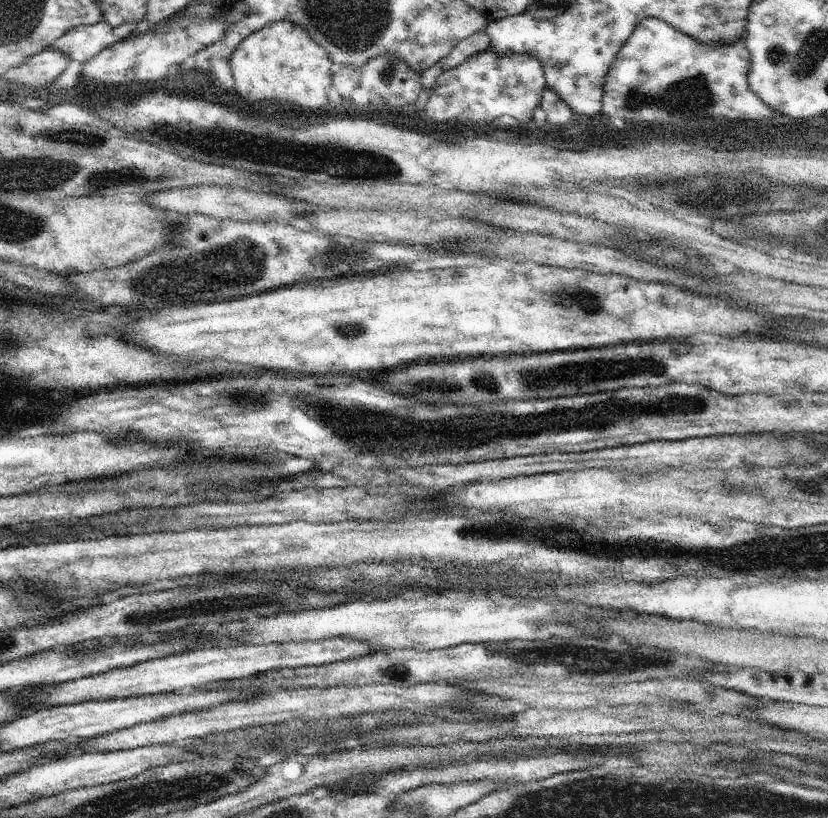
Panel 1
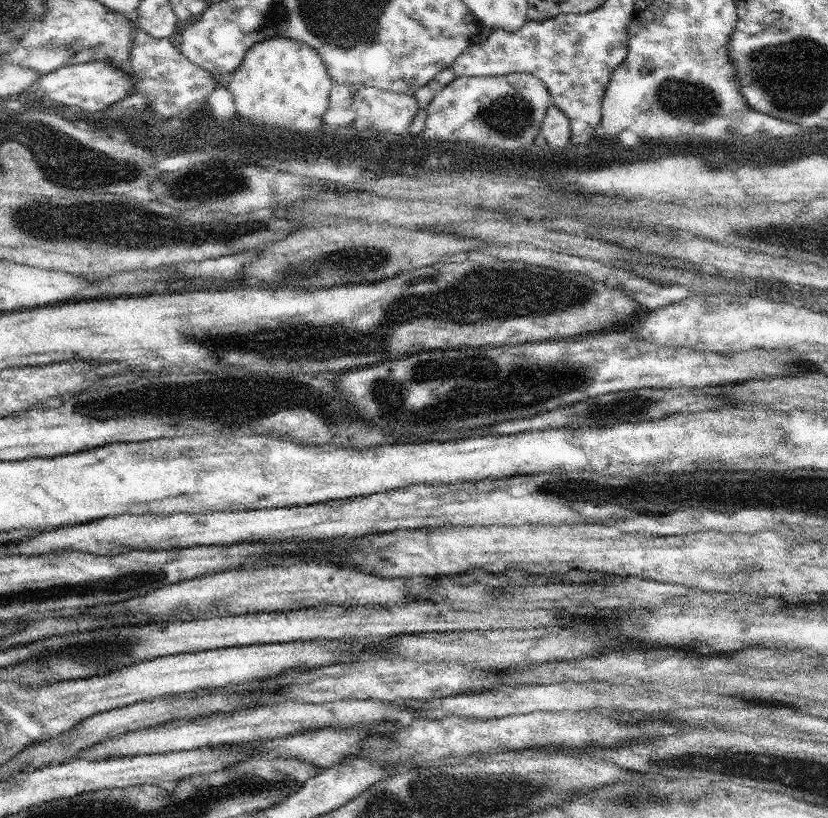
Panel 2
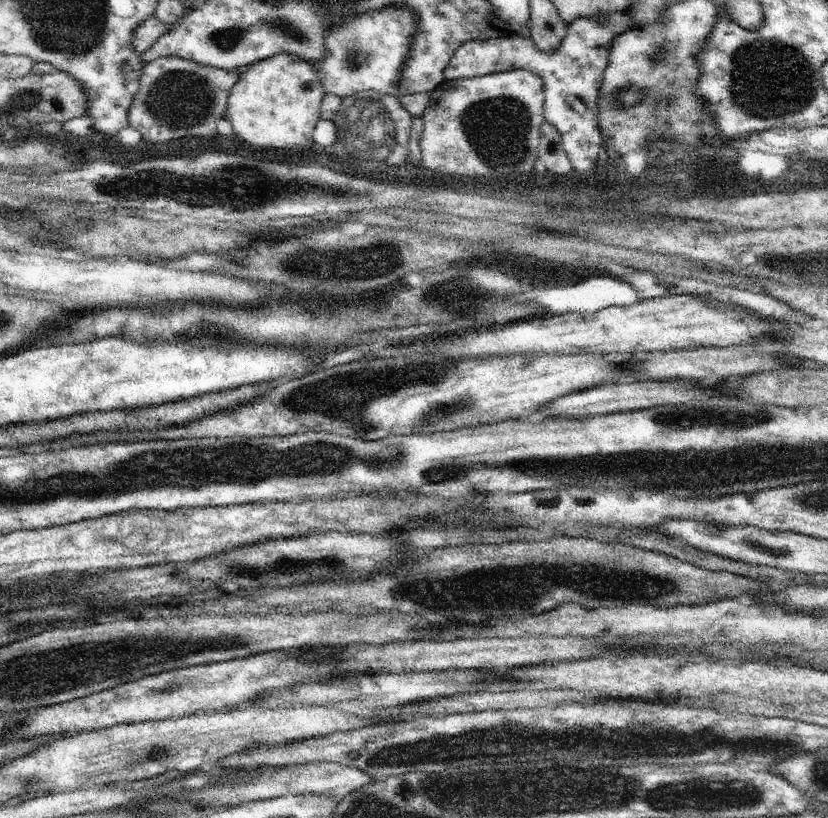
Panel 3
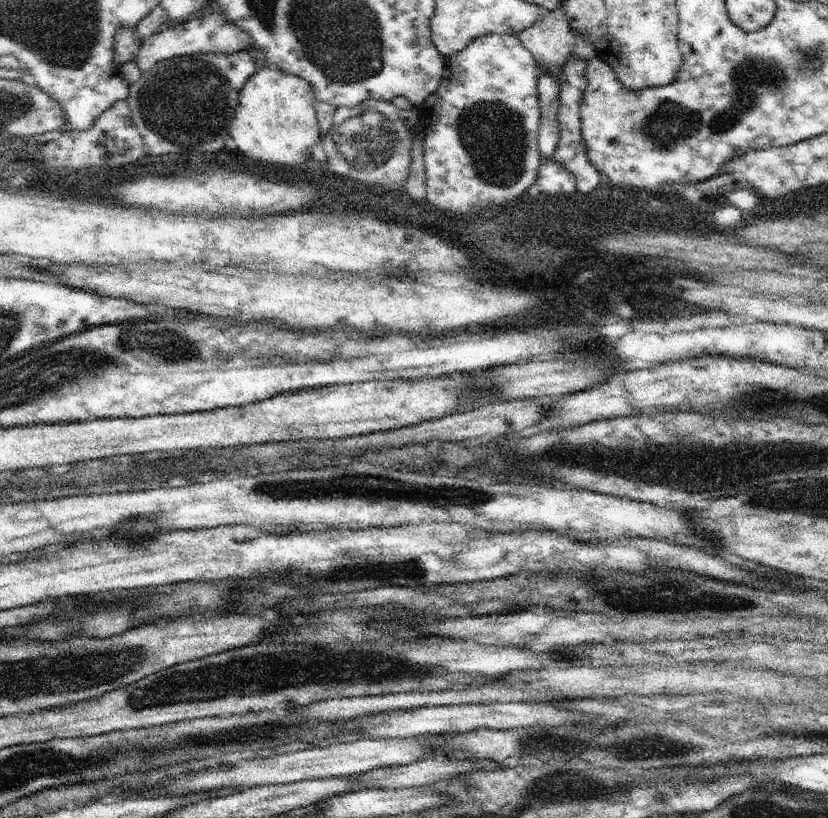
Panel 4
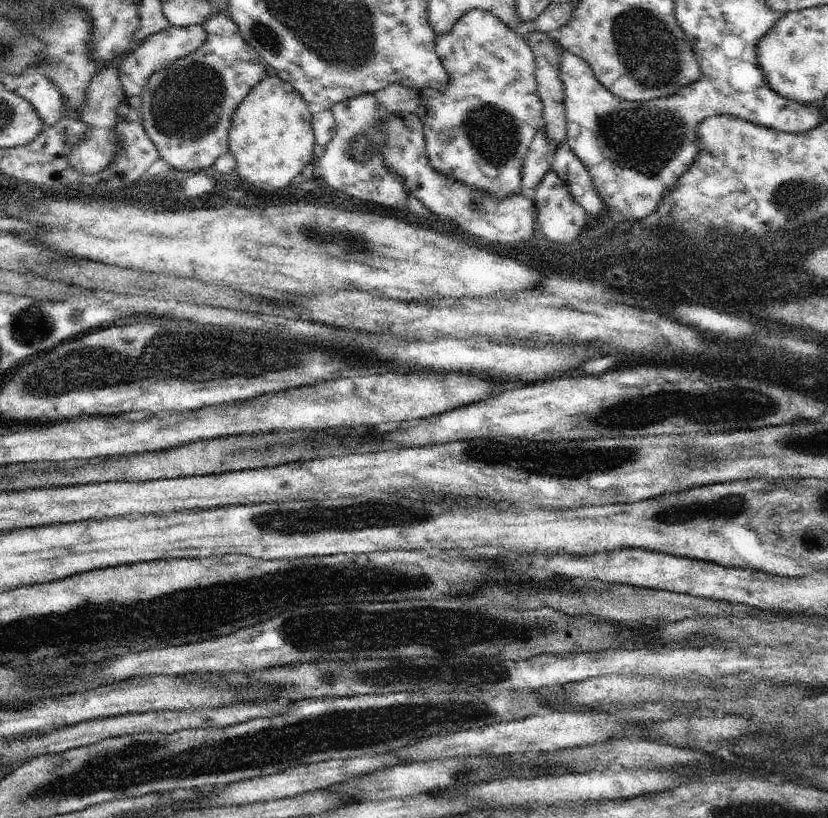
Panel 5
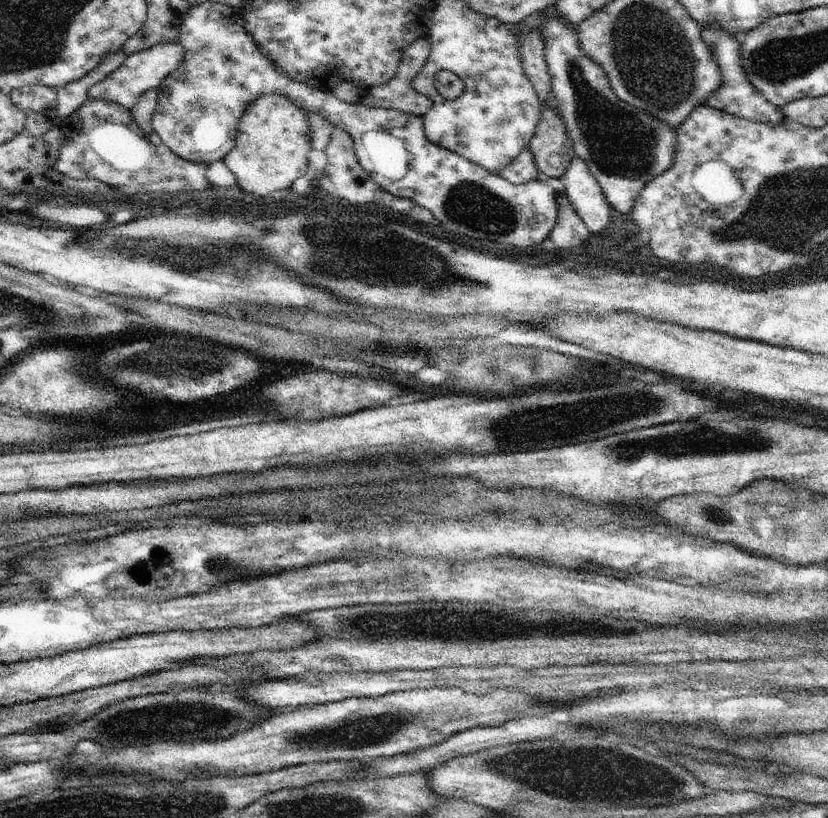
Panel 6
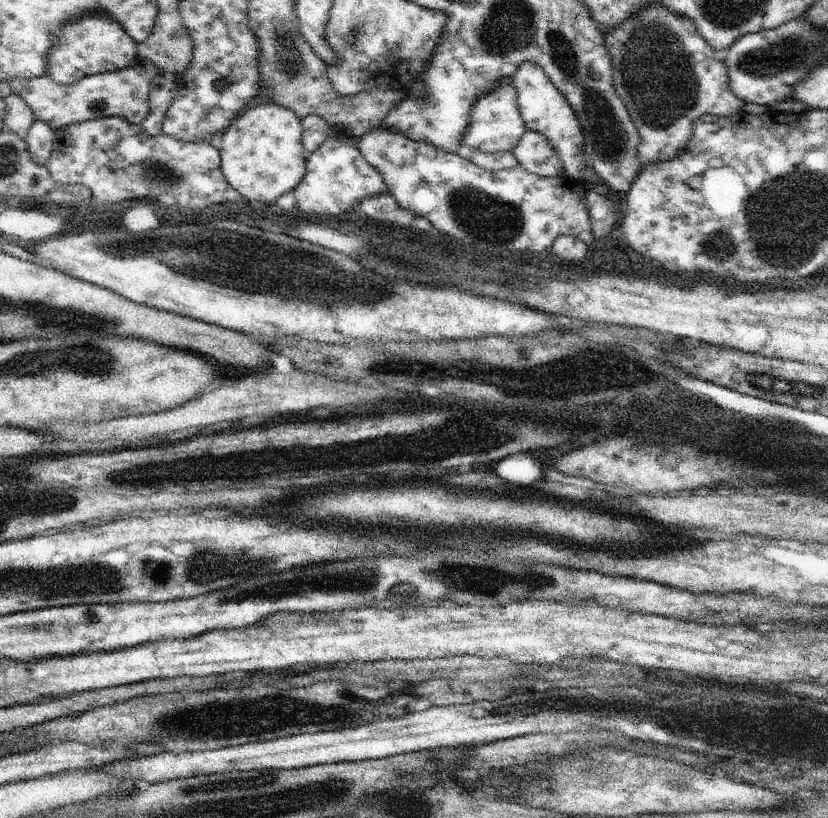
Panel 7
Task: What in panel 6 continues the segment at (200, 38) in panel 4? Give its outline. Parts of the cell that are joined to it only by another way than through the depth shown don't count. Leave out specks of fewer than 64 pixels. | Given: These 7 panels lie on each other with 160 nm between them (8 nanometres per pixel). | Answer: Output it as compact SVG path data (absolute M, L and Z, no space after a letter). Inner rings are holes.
M179 38L158 43L148 50L127 55L116 70L113 70L106 75L106 78L90 87L87 92L87 100L102 99L104 101L112 101L130 110L146 91L156 89L166 76L174 72L181 65L184 57L185 50Z

